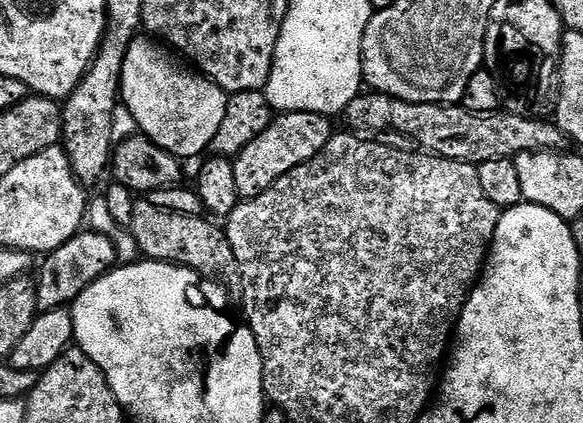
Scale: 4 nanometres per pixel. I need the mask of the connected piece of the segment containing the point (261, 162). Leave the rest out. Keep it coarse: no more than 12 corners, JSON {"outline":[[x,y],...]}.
{"outline":[[284,112],[234,157],[243,200],[309,162],[332,121]]}

